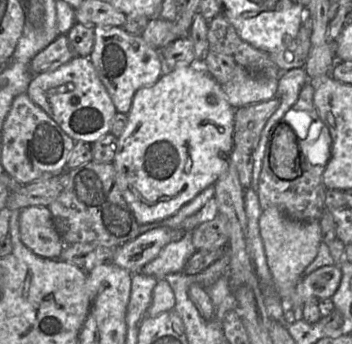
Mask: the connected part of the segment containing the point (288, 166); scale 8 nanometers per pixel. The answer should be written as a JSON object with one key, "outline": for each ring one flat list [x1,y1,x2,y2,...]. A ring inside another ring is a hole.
{"outline":[[280,118,272,127,269,163,281,179,291,180,301,173,297,135,292,126]]}

